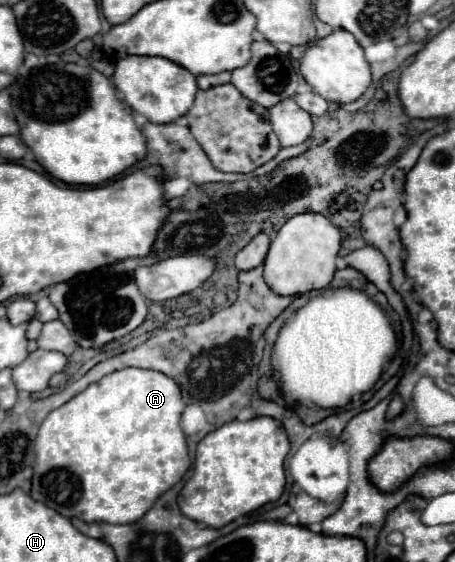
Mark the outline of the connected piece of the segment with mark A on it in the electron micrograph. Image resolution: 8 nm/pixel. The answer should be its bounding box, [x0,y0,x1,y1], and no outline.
[30,367,190,525]

